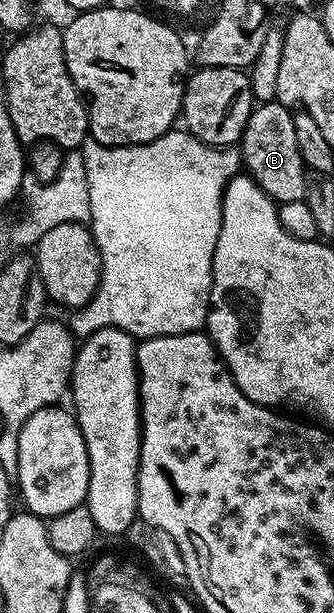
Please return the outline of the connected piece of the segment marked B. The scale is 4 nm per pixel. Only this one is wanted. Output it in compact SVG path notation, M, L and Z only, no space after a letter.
M282 102L260 103L252 107L251 117L243 131L241 164L246 175L279 204L297 202L307 193L308 173L303 167L301 150L297 150L297 134L293 130L293 112Z

